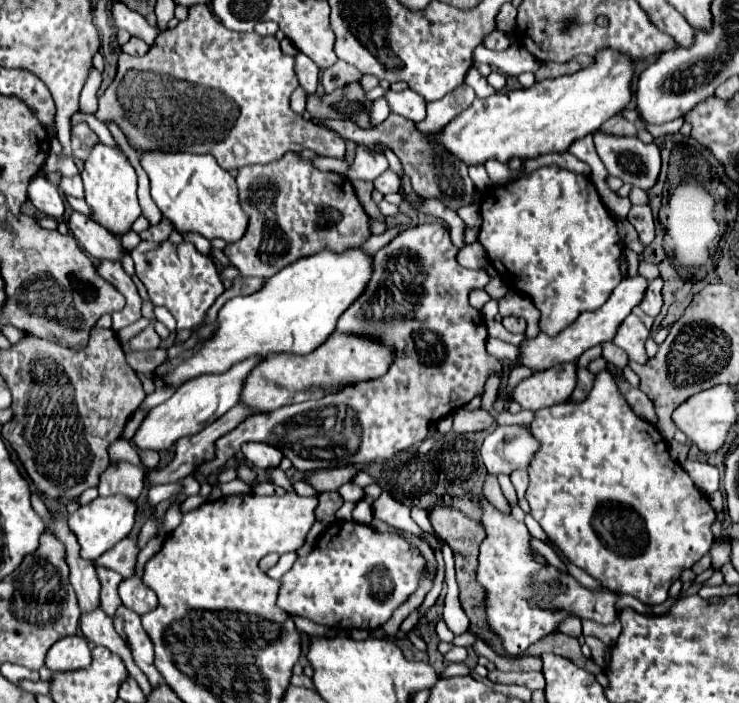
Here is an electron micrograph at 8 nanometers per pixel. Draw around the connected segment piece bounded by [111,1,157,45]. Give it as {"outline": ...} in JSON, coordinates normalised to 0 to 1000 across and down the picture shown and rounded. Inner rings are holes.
{"outline":[[[156,1],[153,10],[150,10],[150,21],[153,21],[153,36],[158,41],[172,41],[177,50],[185,50],[196,61],[207,64],[207,55],[212,53],[212,44],[185,16],[177,16],[169,4]]]}

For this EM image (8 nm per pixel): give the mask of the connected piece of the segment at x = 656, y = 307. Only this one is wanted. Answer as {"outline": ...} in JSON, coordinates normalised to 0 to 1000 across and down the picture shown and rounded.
{"outline":[[[889,394],[878,403],[878,411],[873,414],[873,422],[867,428],[867,440],[881,448],[881,451],[889,451],[892,442],[894,442],[894,434],[897,434],[897,422],[894,422],[894,408],[897,408],[897,397]]]}

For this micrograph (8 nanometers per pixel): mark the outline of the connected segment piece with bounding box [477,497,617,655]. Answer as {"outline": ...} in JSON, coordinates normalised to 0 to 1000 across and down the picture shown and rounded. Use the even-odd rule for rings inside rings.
{"outline":[[[654,707],[651,744],[659,764],[651,772],[645,824],[659,841],[659,883],[664,895],[678,903],[681,920],[691,932],[708,929],[716,917],[732,906],[754,898],[756,878],[770,872],[786,881],[802,881],[824,889],[835,881],[832,846],[827,841],[802,844],[789,838],[773,818],[754,815],[751,807],[732,807],[719,795],[716,755],[710,744],[697,741],[691,733],[681,733],[675,724],[662,718]]]}

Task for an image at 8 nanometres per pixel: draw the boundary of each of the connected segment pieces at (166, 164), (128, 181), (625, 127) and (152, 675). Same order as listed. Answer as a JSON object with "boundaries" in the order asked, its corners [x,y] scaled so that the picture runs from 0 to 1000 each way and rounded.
{"boundaries":[[[[194,218],[191,235],[204,257],[204,280],[221,309],[231,312],[245,331],[269,331],[277,340],[302,340],[307,346],[323,343],[334,326],[334,309],[321,280],[318,252],[299,240],[286,220],[258,218]]],[[[134,201],[126,209],[126,218],[115,226],[110,252],[115,260],[115,286],[126,297],[123,312],[147,326],[153,334],[172,331],[180,314],[191,306],[191,294],[185,289],[185,246],[172,220],[161,209],[147,209]]],[[[832,164],[832,166],[827,166],[824,172],[819,172],[816,178],[813,178],[813,186],[816,189],[829,189],[829,192],[862,192],[862,181],[857,178],[857,175],[851,175],[851,172],[846,172],[846,169],[840,169],[838,164]]],[[[164,861],[156,875],[156,895],[164,903],[164,909],[172,915],[172,920],[180,929],[183,943],[188,946],[188,952],[202,963],[202,972],[210,977],[218,972],[218,960],[207,946],[207,915],[202,912],[202,903],[196,900],[194,889],[191,889],[191,878],[185,872],[180,872],[177,866],[169,866],[169,861]]]]}

